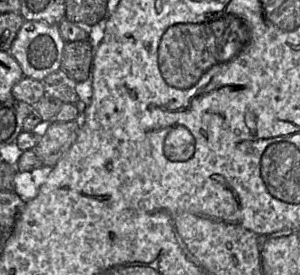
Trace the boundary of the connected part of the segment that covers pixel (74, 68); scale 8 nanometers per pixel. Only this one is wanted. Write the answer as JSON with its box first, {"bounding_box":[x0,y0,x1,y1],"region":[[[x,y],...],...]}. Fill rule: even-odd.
{"bounding_box":[61,40,94,82],"region":[[[88,40],[66,42],[61,70],[75,82],[84,82],[91,75],[94,52]]]}

